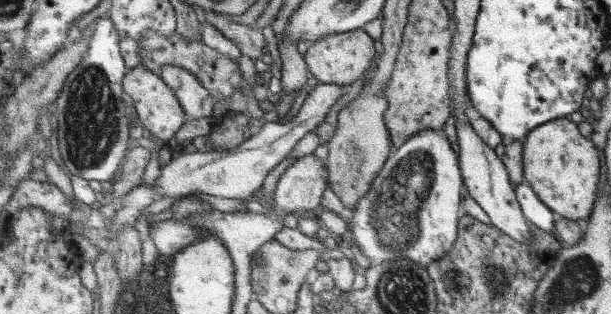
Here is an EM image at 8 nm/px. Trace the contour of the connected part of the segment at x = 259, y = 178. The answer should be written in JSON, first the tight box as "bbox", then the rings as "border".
{"bbox":[109,83,344,241],"border":[[[319,83],[318,86],[308,92],[302,106],[299,110],[295,110],[289,120],[279,122],[277,125],[272,122],[265,123],[260,130],[255,131],[253,137],[247,139],[239,147],[221,151],[189,151],[173,158],[162,169],[162,174],[153,188],[138,185],[133,189],[128,189],[122,200],[123,206],[116,212],[110,226],[109,241],[113,241],[115,235],[119,233],[119,229],[134,223],[137,216],[143,215],[139,211],[143,211],[155,199],[161,199],[161,197],[177,198],[188,193],[208,193],[215,197],[246,199],[253,193],[260,193],[259,189],[265,183],[269,171],[275,169],[283,159],[286,159],[289,152],[307,133],[315,132],[317,127],[323,124],[333,105],[337,105],[339,101],[344,101],[344,89],[344,85]]]}

